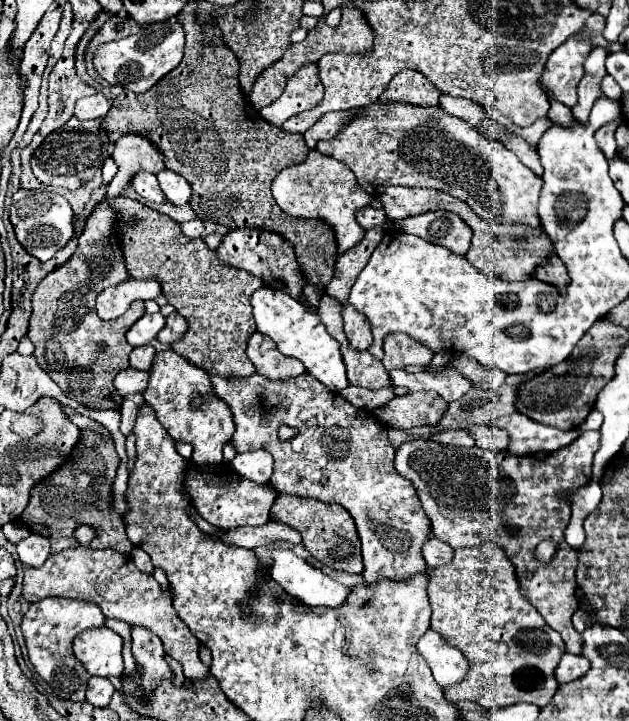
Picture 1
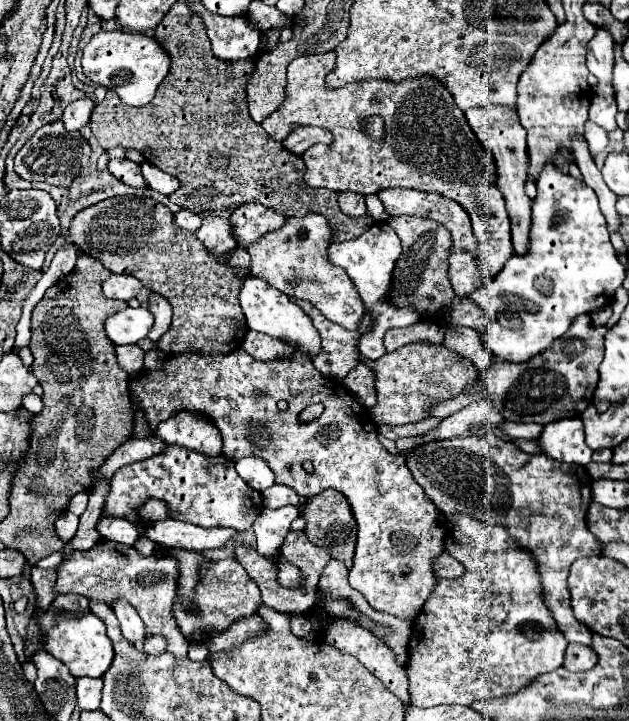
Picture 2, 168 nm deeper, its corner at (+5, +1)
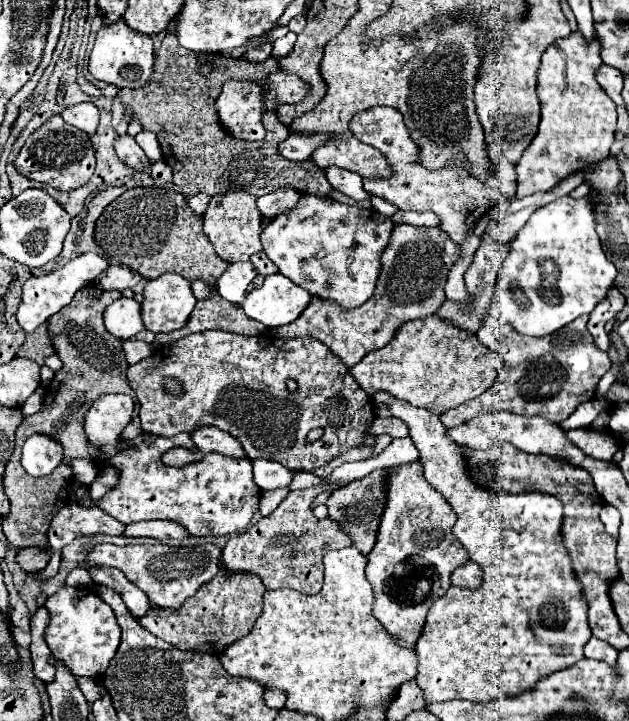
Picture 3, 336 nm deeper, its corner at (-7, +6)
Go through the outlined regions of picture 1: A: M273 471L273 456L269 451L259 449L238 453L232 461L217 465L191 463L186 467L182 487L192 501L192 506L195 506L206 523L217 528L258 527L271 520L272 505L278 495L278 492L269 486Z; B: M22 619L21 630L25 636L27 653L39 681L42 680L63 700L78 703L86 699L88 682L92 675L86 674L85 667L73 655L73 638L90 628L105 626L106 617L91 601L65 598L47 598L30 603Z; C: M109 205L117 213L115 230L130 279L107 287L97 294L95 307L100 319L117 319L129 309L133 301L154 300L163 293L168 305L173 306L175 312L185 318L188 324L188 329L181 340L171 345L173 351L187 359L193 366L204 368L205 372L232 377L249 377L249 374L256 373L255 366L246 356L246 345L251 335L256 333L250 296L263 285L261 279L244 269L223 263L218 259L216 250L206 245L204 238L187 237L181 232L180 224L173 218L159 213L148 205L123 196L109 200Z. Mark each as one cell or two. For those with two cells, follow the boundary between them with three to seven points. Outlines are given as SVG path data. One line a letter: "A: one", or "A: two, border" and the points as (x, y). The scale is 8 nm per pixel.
A: two, border (230, 462), (230, 466), (238, 474), (260, 484), (266, 483), (268, 485)
B: one
C: two, border (130, 278), (152, 278), (160, 285), (162, 292)

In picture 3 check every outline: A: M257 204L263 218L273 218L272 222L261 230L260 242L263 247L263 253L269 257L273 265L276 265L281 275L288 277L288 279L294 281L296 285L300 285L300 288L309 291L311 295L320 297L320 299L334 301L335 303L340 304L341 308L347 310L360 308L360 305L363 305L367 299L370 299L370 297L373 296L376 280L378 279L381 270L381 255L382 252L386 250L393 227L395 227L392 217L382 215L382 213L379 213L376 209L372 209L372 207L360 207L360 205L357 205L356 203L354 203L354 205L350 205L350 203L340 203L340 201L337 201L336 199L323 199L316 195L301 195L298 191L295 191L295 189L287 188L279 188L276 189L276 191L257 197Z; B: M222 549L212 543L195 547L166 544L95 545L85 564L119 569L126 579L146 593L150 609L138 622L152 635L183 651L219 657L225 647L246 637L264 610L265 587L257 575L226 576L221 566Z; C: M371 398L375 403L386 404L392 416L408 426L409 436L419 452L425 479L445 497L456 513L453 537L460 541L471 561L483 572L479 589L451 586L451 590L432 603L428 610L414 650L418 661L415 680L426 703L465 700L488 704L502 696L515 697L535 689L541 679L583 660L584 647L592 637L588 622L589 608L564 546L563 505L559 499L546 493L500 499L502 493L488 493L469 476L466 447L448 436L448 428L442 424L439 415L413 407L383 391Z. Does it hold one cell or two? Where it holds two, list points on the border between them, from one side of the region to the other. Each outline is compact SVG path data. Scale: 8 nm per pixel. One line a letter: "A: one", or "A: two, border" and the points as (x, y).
A: two, border (301, 195), (295, 205), (273, 218)
B: two, border (221, 566), (210, 580), (178, 608), (152, 605)
C: one

